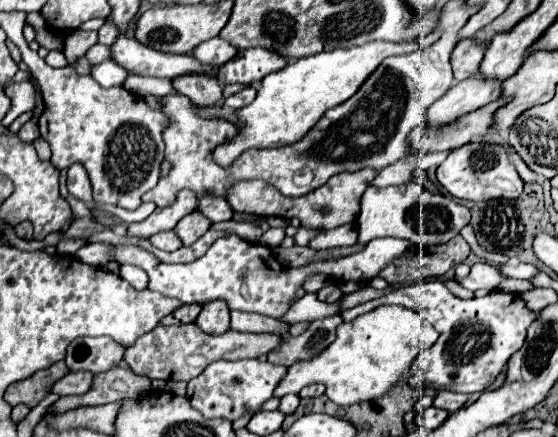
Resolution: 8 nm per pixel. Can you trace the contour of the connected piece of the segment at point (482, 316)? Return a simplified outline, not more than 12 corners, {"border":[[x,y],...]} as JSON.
{"border":[[440,280],[342,310],[412,308],[440,332],[420,390],[486,390],[538,318],[518,294],[456,298]]}

